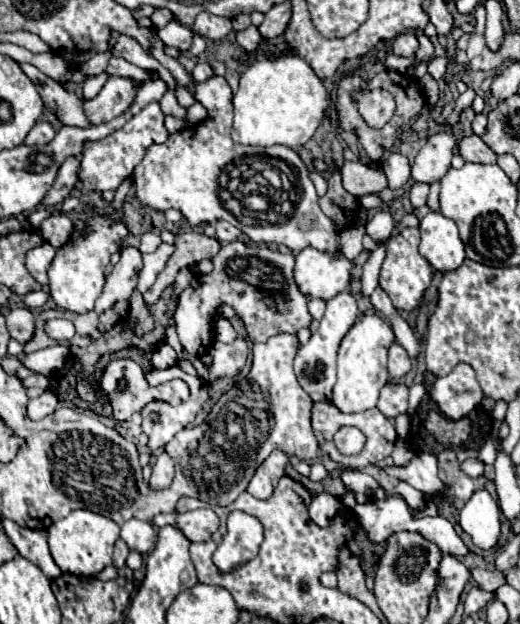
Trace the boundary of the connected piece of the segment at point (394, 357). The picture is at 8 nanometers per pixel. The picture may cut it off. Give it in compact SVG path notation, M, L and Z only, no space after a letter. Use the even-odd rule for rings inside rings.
M392 343L392 347L388 349L388 373L390 373L390 377L394 381L398 381L410 371L410 367L412 367L412 363L410 363L406 349L400 347L398 343Z

